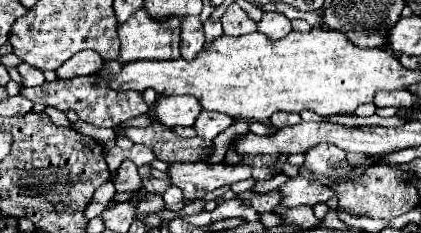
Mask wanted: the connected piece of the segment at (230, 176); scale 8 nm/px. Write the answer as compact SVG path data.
M179 162L167 168L167 176L171 178L173 186L179 186L183 190L183 196L187 200L195 200L203 198L207 192L213 192L221 186L229 186L233 182L251 178L251 166Z

